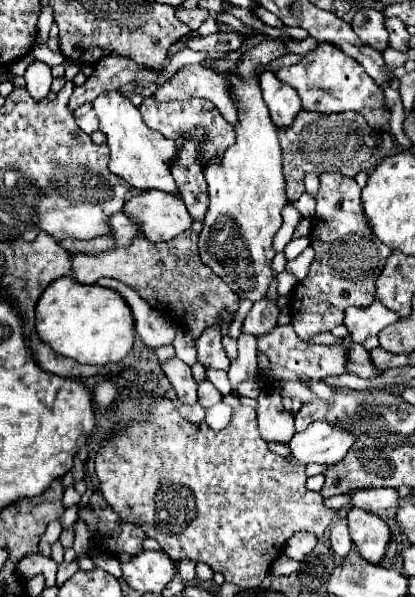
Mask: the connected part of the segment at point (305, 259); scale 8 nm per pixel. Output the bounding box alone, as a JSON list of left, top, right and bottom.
[286,247,314,281]

